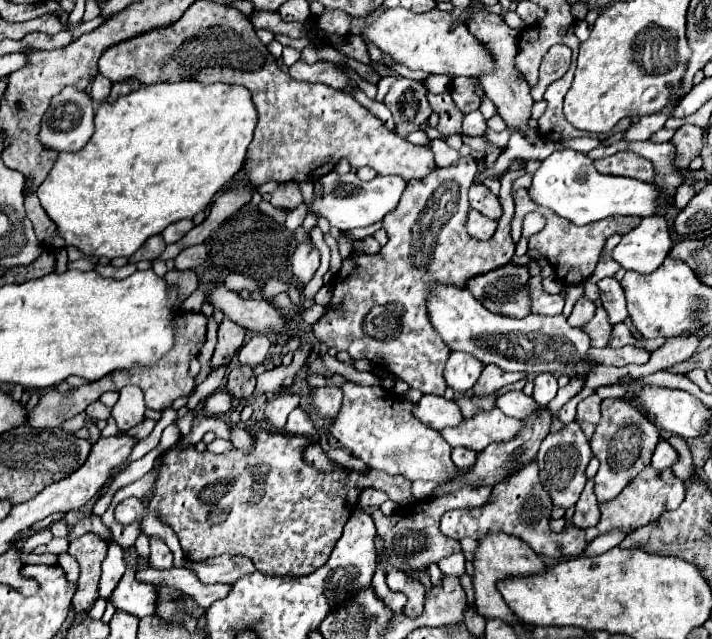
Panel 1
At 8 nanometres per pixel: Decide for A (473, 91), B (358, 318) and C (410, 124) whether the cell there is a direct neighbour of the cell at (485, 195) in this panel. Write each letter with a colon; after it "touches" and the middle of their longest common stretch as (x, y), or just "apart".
A: apart
B: touches (501, 207)
C: apart

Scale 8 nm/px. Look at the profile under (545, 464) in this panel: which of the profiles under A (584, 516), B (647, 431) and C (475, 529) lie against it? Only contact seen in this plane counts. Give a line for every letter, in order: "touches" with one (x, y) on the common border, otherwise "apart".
A: touches (581, 492)
B: touches (591, 448)
C: touches (542, 483)

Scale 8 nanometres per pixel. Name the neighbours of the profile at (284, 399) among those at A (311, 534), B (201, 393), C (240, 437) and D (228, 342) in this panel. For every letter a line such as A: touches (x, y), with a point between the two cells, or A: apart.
A: touches (274, 429)
B: apart
C: apart
D: apart

